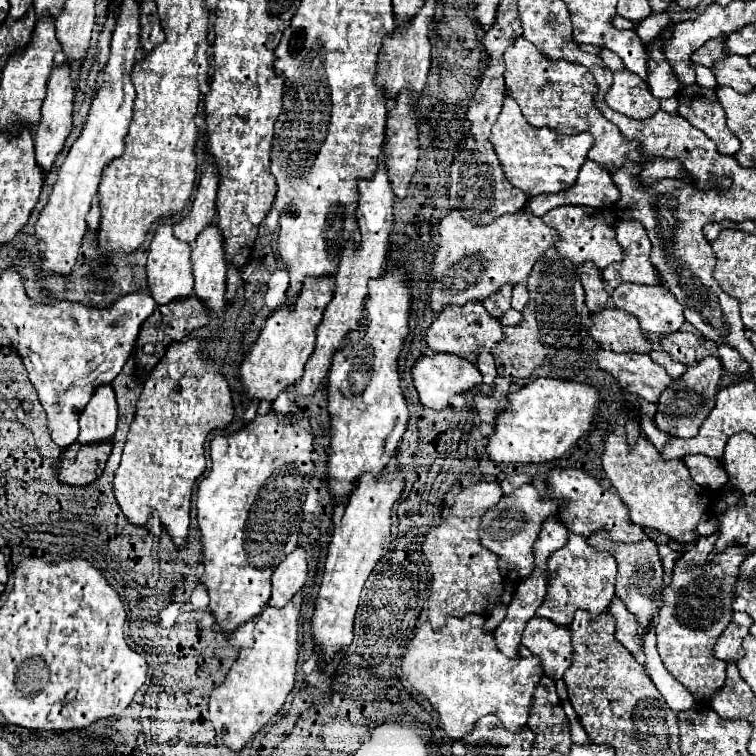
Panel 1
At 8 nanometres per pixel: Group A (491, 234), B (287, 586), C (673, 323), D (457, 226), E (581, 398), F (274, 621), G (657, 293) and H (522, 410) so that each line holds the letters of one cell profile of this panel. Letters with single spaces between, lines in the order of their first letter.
A D
B
C G
E H
F

